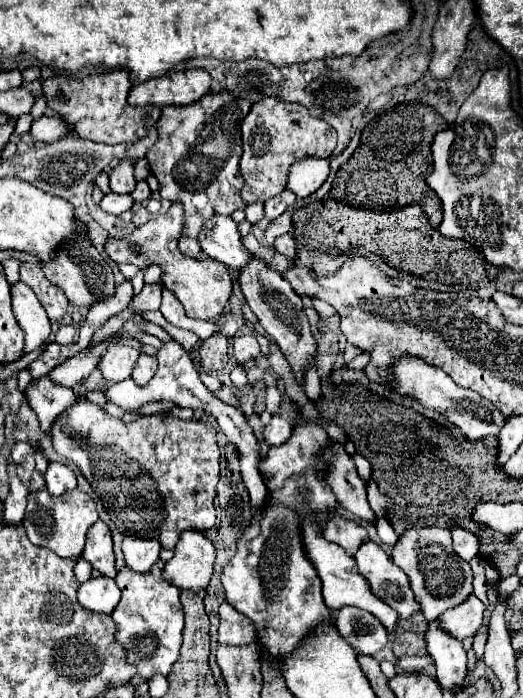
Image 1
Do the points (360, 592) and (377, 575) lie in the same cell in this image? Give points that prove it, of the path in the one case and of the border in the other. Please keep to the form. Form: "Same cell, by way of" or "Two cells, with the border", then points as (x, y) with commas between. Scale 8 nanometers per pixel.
Two cells, with the border (355, 557), (357, 568), (369, 581), (373, 594), (378, 595), (391, 608), (394, 608), (399, 613), (400, 619)

